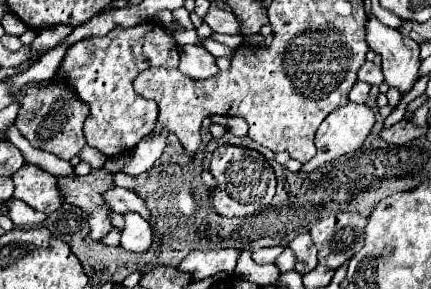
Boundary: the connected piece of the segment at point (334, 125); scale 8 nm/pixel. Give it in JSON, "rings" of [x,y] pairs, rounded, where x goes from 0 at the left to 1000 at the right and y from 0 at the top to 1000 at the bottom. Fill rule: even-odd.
{"rings":[[[810,353],[805,367],[782,374],[735,443],[731,464],[735,540],[722,547],[698,588],[722,595],[763,554],[777,554],[796,533],[828,519],[856,471],[865,422],[870,394],[847,360]]]}

